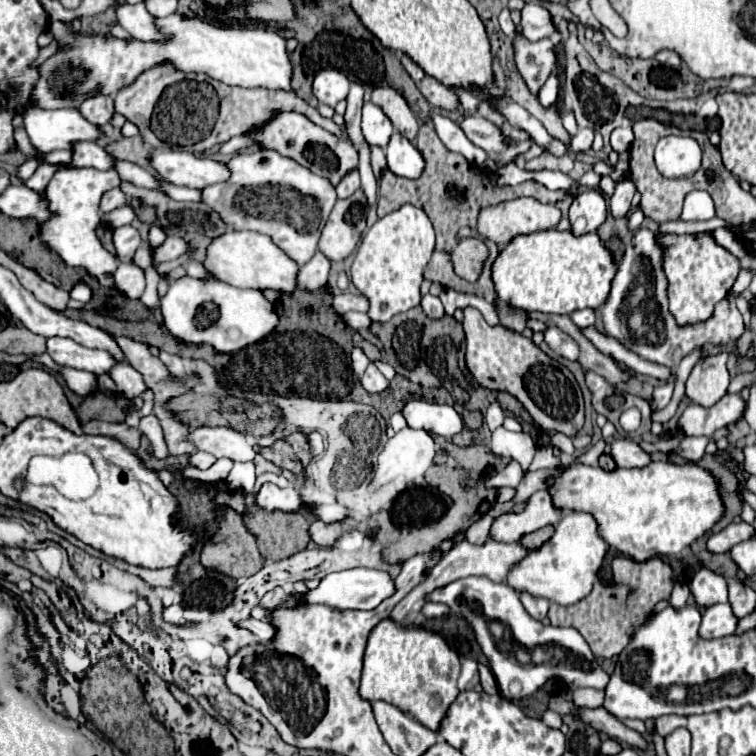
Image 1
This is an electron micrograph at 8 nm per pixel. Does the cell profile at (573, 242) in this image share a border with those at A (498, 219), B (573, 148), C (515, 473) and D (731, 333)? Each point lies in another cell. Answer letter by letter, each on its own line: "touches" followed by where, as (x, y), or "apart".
A: touches (527, 234)
B: apart
C: apart
D: touches (610, 286)

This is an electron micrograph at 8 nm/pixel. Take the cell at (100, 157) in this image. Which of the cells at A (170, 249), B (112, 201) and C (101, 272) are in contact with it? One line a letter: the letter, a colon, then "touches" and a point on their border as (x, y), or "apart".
A: apart
B: apart
C: touches (92, 167)

